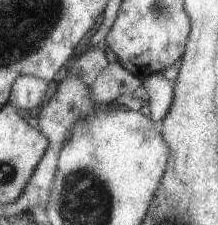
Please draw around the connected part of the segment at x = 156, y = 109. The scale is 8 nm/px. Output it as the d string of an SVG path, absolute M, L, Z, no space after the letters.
M154 73L143 80L143 88L149 95L149 106L152 108L152 120L161 122L169 114L176 94L176 83L168 80L162 73Z

